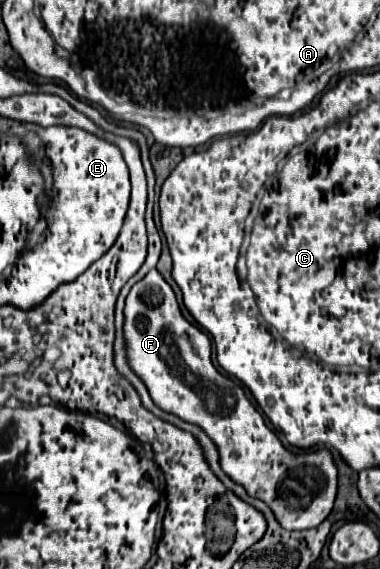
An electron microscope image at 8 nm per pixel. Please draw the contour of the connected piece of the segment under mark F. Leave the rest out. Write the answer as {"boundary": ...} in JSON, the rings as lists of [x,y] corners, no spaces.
{"boundary":[[[151,270],[143,280],[139,280],[125,302],[125,322],[123,322],[123,338],[127,350],[129,368],[143,380],[147,386],[151,400],[169,414],[179,416],[183,422],[199,426],[217,446],[219,464],[223,472],[237,484],[241,484],[249,496],[263,500],[275,514],[275,520],[285,530],[309,530],[317,528],[331,512],[335,494],[337,494],[337,466],[333,462],[333,454],[327,448],[309,450],[309,452],[289,452],[273,430],[265,426],[263,416],[247,398],[245,390],[235,384],[231,378],[223,376],[211,362],[211,342],[209,338],[189,324],[177,304],[175,292],[163,280],[157,270]]]}

